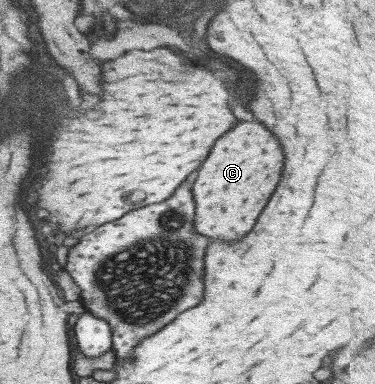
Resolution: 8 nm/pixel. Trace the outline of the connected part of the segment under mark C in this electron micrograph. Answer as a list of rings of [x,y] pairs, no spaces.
[[[237,123],[215,141],[193,181],[193,227],[211,241],[239,241],[252,227],[281,177],[283,153],[263,125]]]

